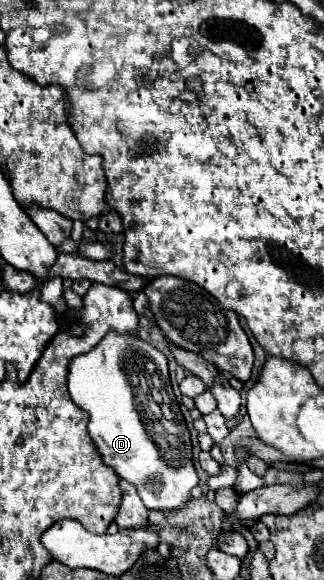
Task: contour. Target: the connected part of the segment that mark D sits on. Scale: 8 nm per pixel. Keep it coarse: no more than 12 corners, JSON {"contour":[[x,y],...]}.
{"contour":[[112,330],[70,360],[104,464],[150,510],[198,476],[166,356]]}

